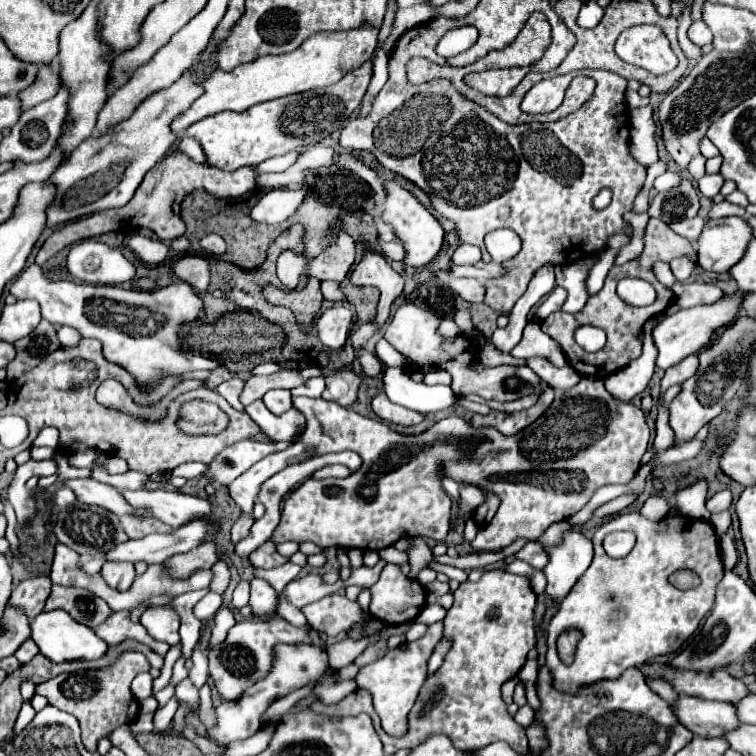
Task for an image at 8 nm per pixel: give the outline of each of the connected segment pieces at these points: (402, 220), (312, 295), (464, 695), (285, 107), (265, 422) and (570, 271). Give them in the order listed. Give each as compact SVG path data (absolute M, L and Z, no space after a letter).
M387 181L387 193L389 195L387 195L387 201L385 201L385 211L383 211L381 221L389 223L395 229L397 239L405 245L407 257L403 261L411 267L429 265L439 255L443 241L445 241L445 231L443 231L441 223L437 221L437 217L425 205L419 203L419 199L413 193L403 189L397 181Z
M309 279L307 287L303 291L295 291L295 293L283 293L283 291L275 289L273 285L269 285L263 291L263 295L271 305L281 305L281 307L291 309L295 313L301 329L305 333L309 333L311 323L315 321L315 317L321 309L321 289L319 289L317 279Z
M501 569L485 571L477 583L459 585L453 595L455 603L443 621L443 639L451 641L451 649L447 651L443 665L431 677L427 677L421 695L411 711L407 737L397 739L381 729L372 696L365 689L357 689L337 705L329 707L315 699L311 703L311 709L315 709L315 713L331 717L359 715L359 711L367 713L373 717L373 725L383 741L387 755L393 755L405 747L413 749L437 733L447 735L461 751L475 751L495 741L507 741L519 755L527 755L529 745L525 729L509 715L507 705L501 699L501 685L519 673L527 659L527 653L535 647L533 607L537 597L527 577Z
M367 61L363 67L359 67L353 73L347 73L335 85L311 89L299 95L287 95L283 99L265 101L253 105L243 113L233 113L233 111L215 113L193 123L185 131L185 135L199 139L207 163L223 171L235 171L245 165L257 165L269 157L285 155L289 151L299 151L303 147L315 145L327 135L331 135L333 131L341 129L347 117L361 105L371 75L373 75L373 65L371 61Z
M255 401L251 405L247 405L245 409L249 413L249 417L273 439L273 441L289 441L289 439L297 439L297 431L305 429L305 421L303 415L297 409L289 409L283 415L273 415L263 401Z
M591 255L591 257L579 259L575 263L555 267L557 285L567 289L567 293L569 293L569 297L563 305L563 311L575 313L575 311L583 309L585 301L589 298L587 289L585 289L585 281L587 281L589 269L595 265L595 261L597 261L597 255Z

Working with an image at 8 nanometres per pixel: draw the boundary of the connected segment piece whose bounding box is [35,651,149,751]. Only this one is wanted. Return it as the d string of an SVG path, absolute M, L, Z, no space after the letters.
M127 651L123 653L115 665L109 665L99 671L73 671L73 673L61 673L45 683L39 683L35 693L47 697L49 705L71 713L81 723L81 739L87 751L97 751L97 741L107 737L111 731L115 731L121 725L129 725L139 715L139 701L131 693L131 681L143 673L149 671L149 661L139 651Z

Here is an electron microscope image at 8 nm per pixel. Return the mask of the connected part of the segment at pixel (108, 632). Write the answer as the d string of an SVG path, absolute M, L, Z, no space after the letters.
M131 609L113 611L111 617L107 617L99 627L95 627L95 633L103 637L109 645L119 645L127 639L133 639L137 643L147 645L155 653L167 653L170 646L161 641L155 641L151 635L147 635L146 629L140 623L131 621Z

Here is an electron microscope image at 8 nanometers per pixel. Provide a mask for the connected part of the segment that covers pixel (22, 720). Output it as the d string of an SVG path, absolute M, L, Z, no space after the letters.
M24 702L14 727L15 735L13 735L13 737L17 737L17 735L21 735L21 733L23 733L24 728L32 721L35 714L36 711L32 709L31 703Z

